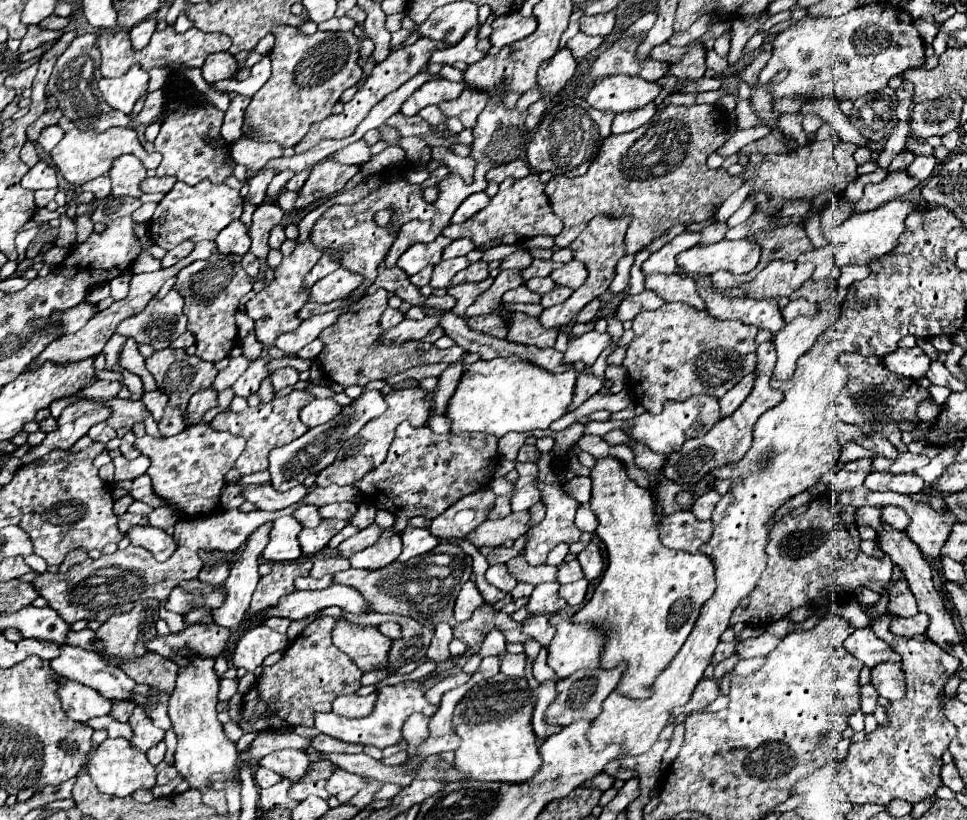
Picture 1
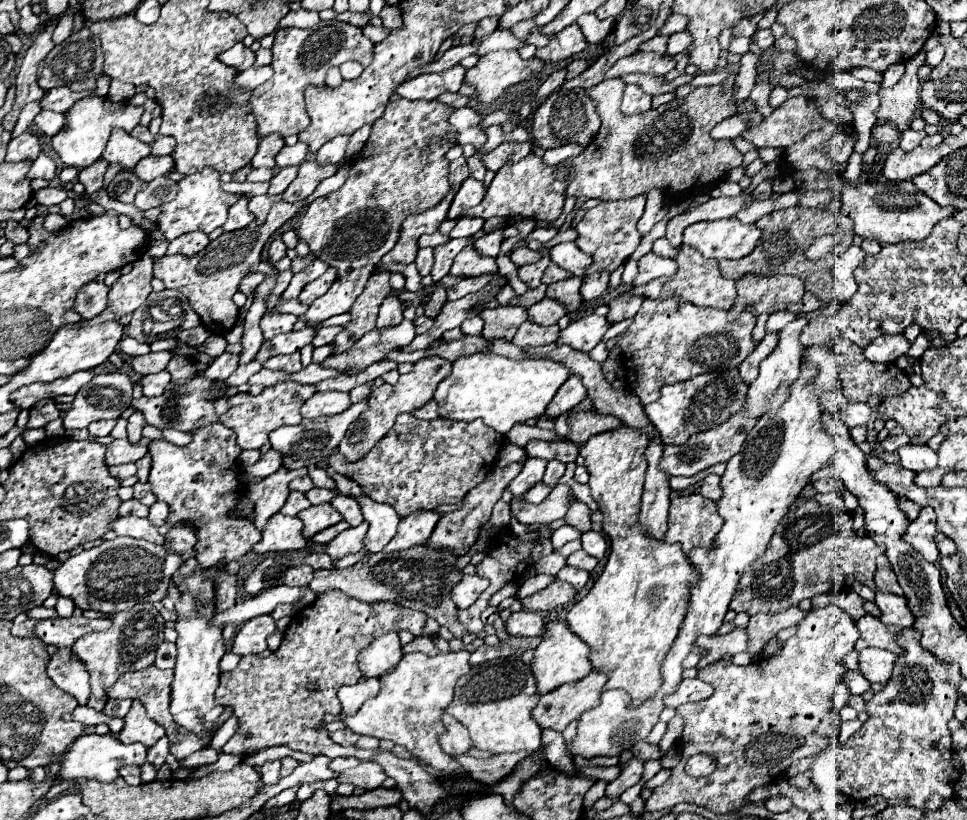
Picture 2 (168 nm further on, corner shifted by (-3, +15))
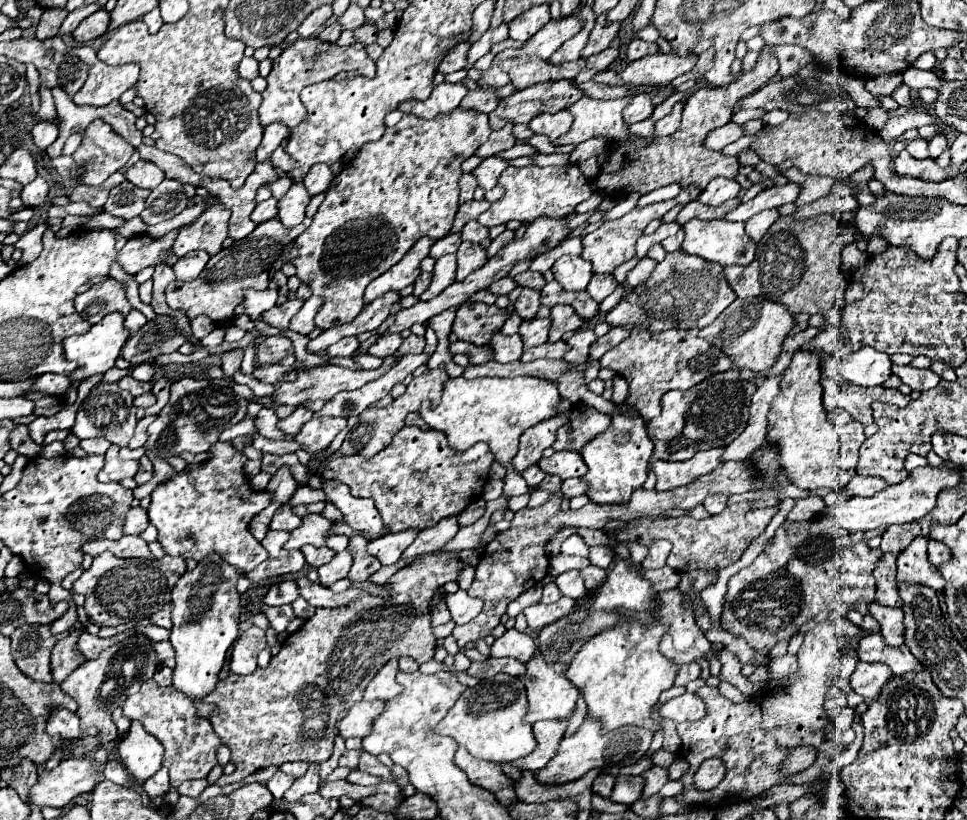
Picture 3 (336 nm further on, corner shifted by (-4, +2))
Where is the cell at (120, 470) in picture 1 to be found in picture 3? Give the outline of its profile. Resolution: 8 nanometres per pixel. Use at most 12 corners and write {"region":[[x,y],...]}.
{"region":[[119,447],[105,453],[101,483],[135,477],[139,461],[123,461]]}

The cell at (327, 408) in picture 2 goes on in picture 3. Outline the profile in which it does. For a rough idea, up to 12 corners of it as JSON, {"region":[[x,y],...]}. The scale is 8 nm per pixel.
{"region":[[317,417],[301,427],[295,441],[305,451],[329,447],[347,427],[345,417]]}

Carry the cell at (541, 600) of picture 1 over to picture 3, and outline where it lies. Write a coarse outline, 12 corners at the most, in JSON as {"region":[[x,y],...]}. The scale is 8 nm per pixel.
{"region":[[561,597],[551,605],[535,603],[523,613],[531,629],[565,617],[575,601]]}

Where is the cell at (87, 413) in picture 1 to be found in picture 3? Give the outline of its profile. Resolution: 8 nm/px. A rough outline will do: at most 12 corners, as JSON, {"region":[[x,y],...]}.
{"region":[[117,383],[81,401],[71,433],[125,447],[137,407]]}

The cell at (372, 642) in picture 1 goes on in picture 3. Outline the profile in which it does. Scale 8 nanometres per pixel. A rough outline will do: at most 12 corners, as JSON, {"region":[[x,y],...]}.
{"region":[[397,657],[365,687],[363,699],[391,699],[403,691],[395,681]]}

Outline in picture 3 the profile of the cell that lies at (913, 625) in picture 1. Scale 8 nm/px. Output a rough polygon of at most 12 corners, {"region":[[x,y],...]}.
{"region":[[869,605],[885,643],[897,647],[903,637],[903,609]]}

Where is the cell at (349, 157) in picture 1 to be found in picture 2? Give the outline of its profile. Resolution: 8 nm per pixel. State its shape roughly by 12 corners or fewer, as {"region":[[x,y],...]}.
{"region":[[336,136],[316,152],[318,164],[344,158],[350,136]]}

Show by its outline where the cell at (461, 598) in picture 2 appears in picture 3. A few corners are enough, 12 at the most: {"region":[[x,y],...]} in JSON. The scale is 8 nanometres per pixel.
{"region":[[459,589],[445,597],[447,609],[457,625],[469,623],[483,609],[473,599]]}

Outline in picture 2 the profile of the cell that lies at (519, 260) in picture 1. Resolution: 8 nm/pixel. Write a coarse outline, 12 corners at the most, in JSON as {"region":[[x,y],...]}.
{"region":[[516,248],[510,260],[520,268],[538,262],[542,254],[530,248]]}

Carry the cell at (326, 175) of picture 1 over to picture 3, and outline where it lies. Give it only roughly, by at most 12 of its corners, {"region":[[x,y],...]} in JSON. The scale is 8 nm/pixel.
{"region":[[293,183],[279,201],[277,217],[285,227],[305,219],[311,195]]}

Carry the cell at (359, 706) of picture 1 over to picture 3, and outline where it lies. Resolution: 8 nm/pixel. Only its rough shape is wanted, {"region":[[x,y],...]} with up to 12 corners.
{"region":[[359,701],[337,723],[339,735],[365,737],[383,701]]}

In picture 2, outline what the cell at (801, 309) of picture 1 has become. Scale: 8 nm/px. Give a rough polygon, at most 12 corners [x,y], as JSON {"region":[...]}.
{"region":[[806,292],[802,302],[788,308],[788,312],[814,312],[820,302],[814,294]]}

